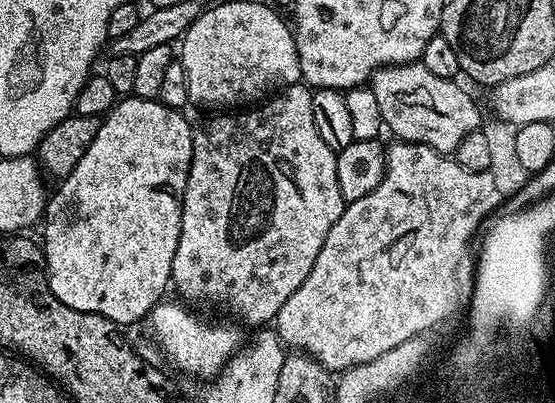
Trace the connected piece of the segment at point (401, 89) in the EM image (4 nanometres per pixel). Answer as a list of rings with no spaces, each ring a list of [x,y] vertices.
[[[420,63],[388,65],[376,69],[371,78],[371,88],[379,103],[379,115],[384,128],[389,129],[398,141],[426,145],[436,153],[453,155],[464,137],[482,128],[481,113],[473,97],[458,82],[439,75],[431,75]]]

